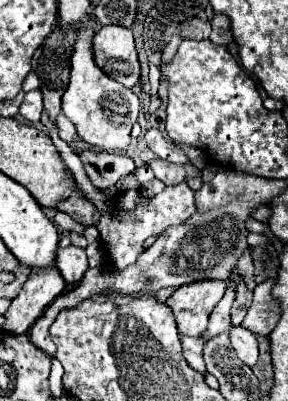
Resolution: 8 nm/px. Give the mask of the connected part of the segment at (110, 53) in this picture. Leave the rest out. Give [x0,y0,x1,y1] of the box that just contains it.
[93,25,139,87]

